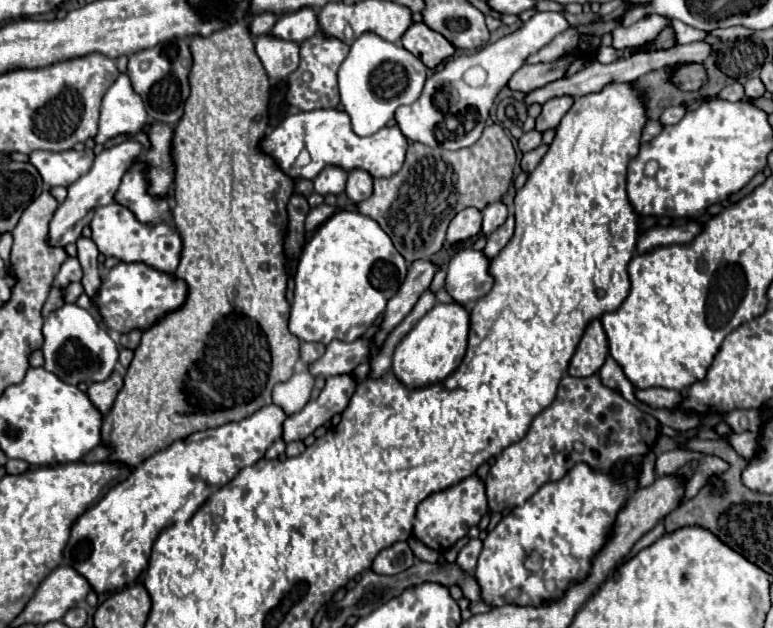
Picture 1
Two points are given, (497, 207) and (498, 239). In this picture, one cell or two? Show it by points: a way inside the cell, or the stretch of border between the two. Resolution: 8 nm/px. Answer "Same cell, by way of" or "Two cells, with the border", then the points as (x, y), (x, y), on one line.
Two cells, with the border (488, 237), (492, 232), (494, 232), (494, 230), (497, 230), (500, 226), (502, 226), (502, 224), (504, 224), (506, 218), (511, 213)

